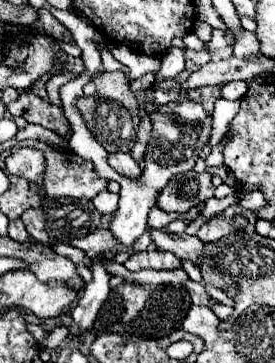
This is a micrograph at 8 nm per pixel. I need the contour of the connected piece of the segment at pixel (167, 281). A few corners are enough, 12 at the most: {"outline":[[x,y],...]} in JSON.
{"outline":[[119,263],[107,265],[111,275],[133,285],[175,285],[185,289],[189,275],[175,271],[131,273]]}

